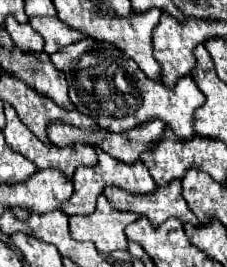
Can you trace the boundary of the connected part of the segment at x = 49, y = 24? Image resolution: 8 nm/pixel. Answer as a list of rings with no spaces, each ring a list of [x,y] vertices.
[[[29,18],[29,24],[33,26],[33,30],[37,30],[43,40],[45,40],[45,52],[47,54],[55,54],[59,52],[63,46],[79,42],[85,38],[85,34],[81,34],[79,30],[69,28],[67,24],[63,24],[59,18]]]

